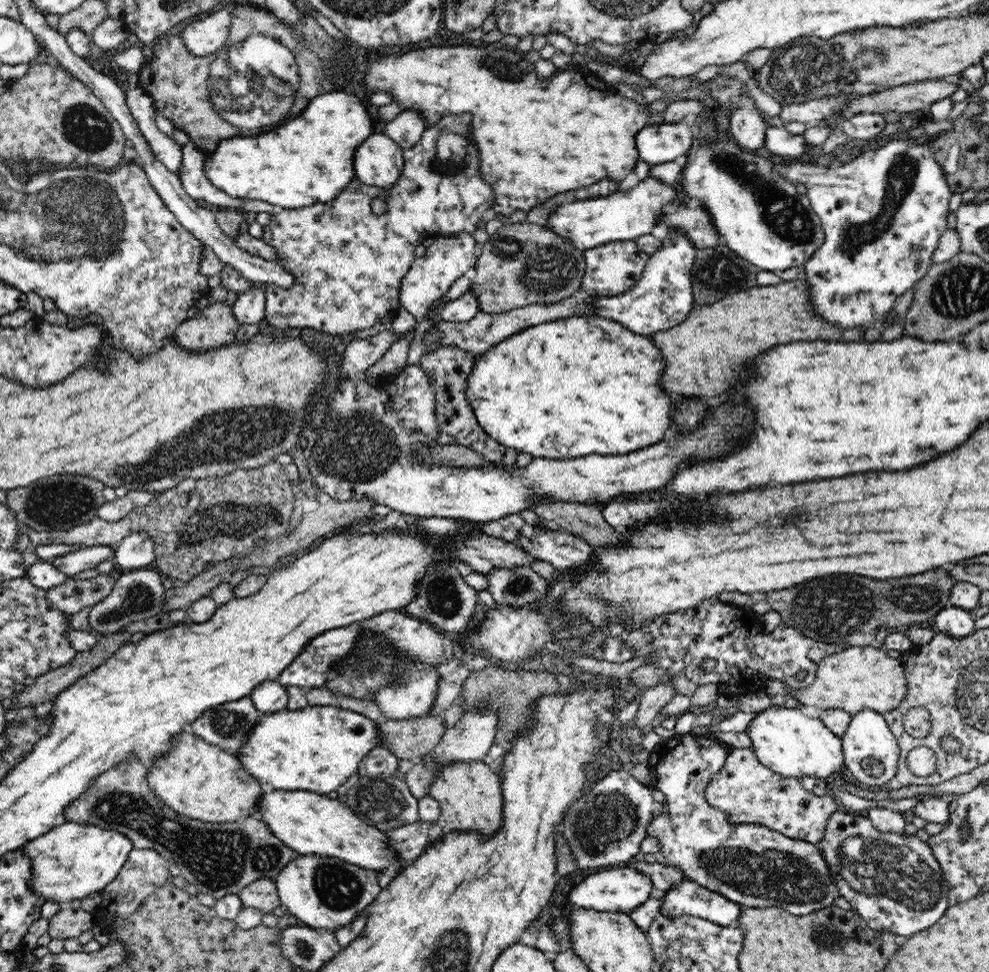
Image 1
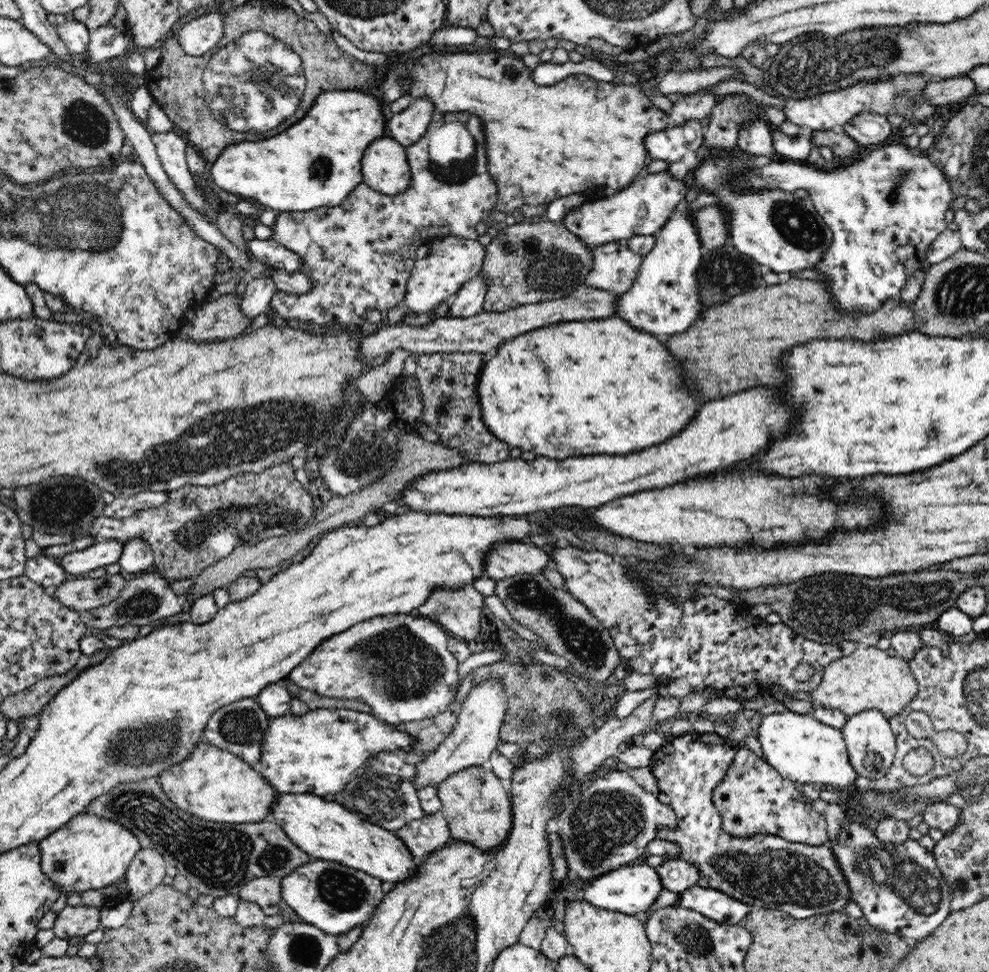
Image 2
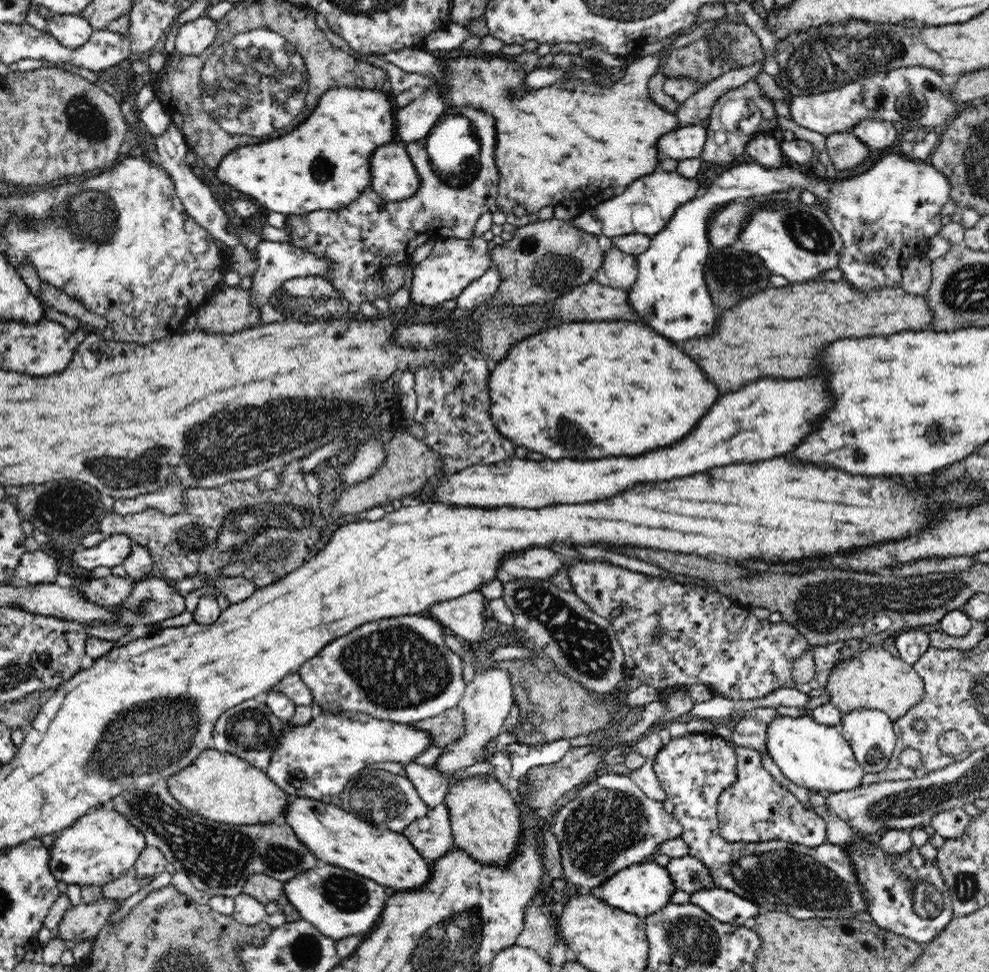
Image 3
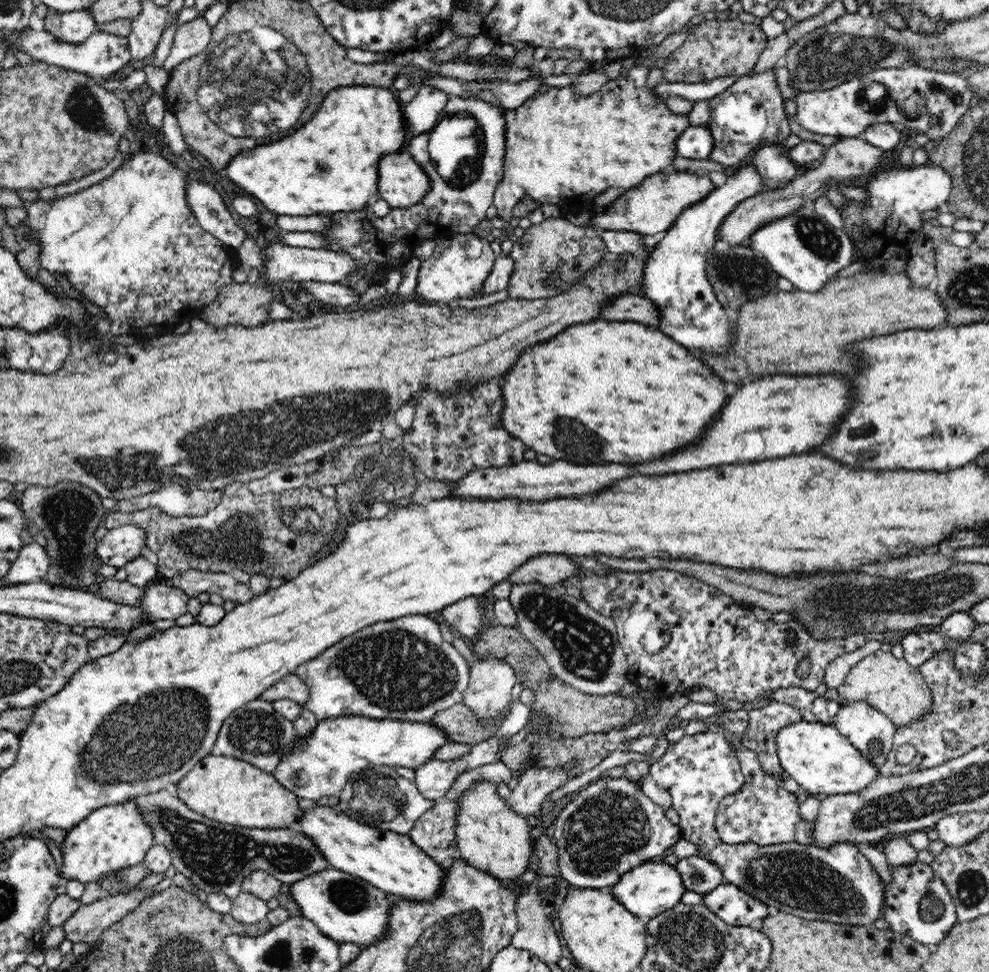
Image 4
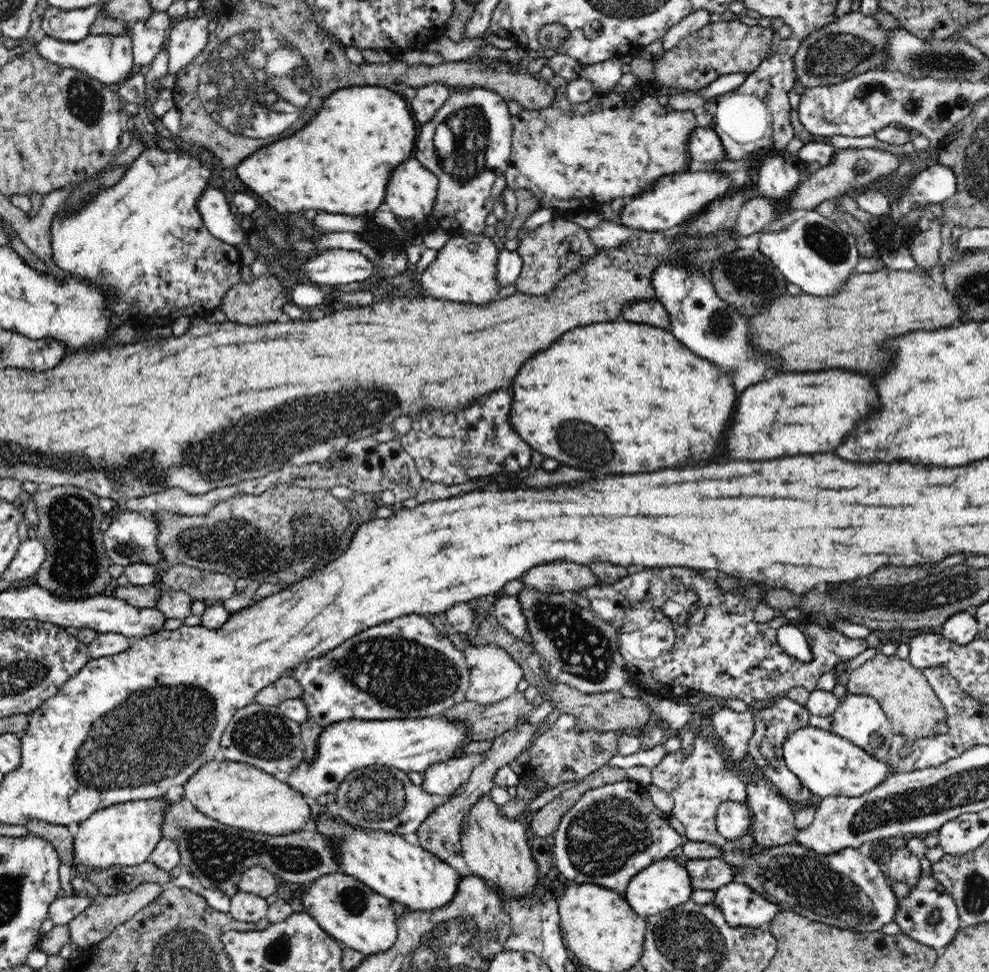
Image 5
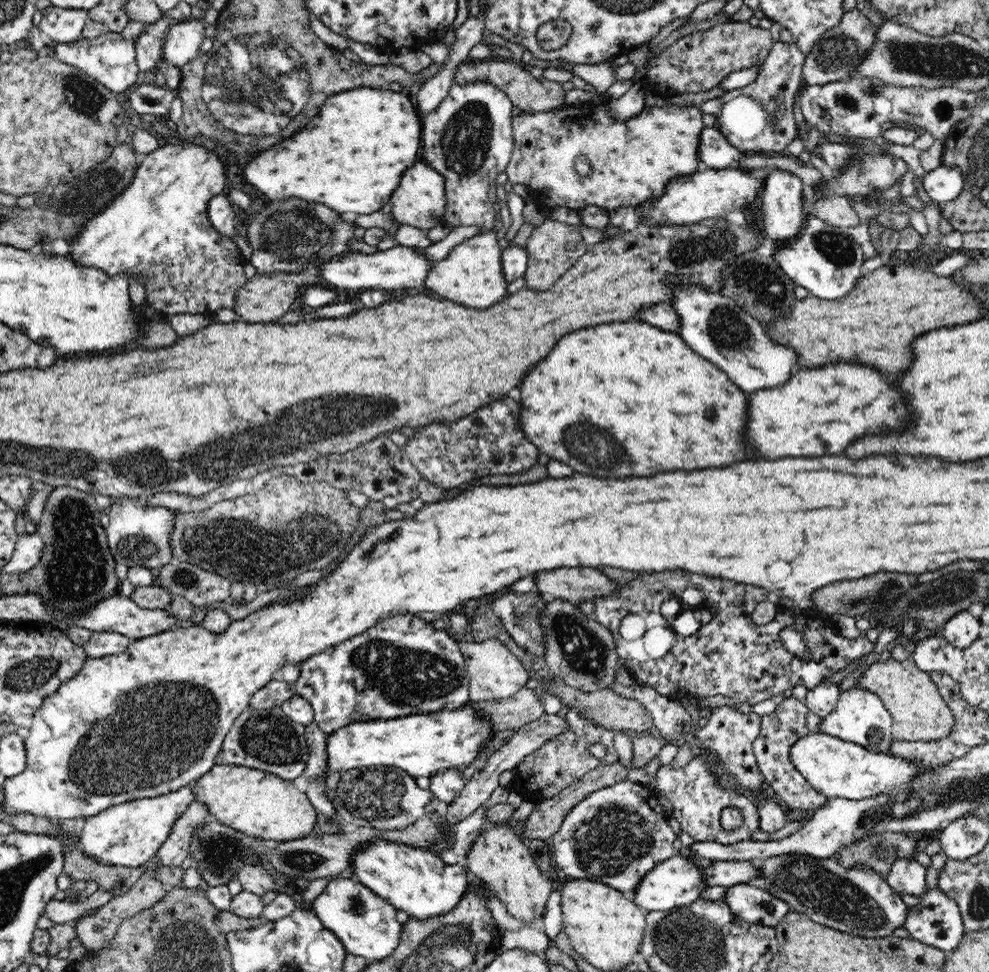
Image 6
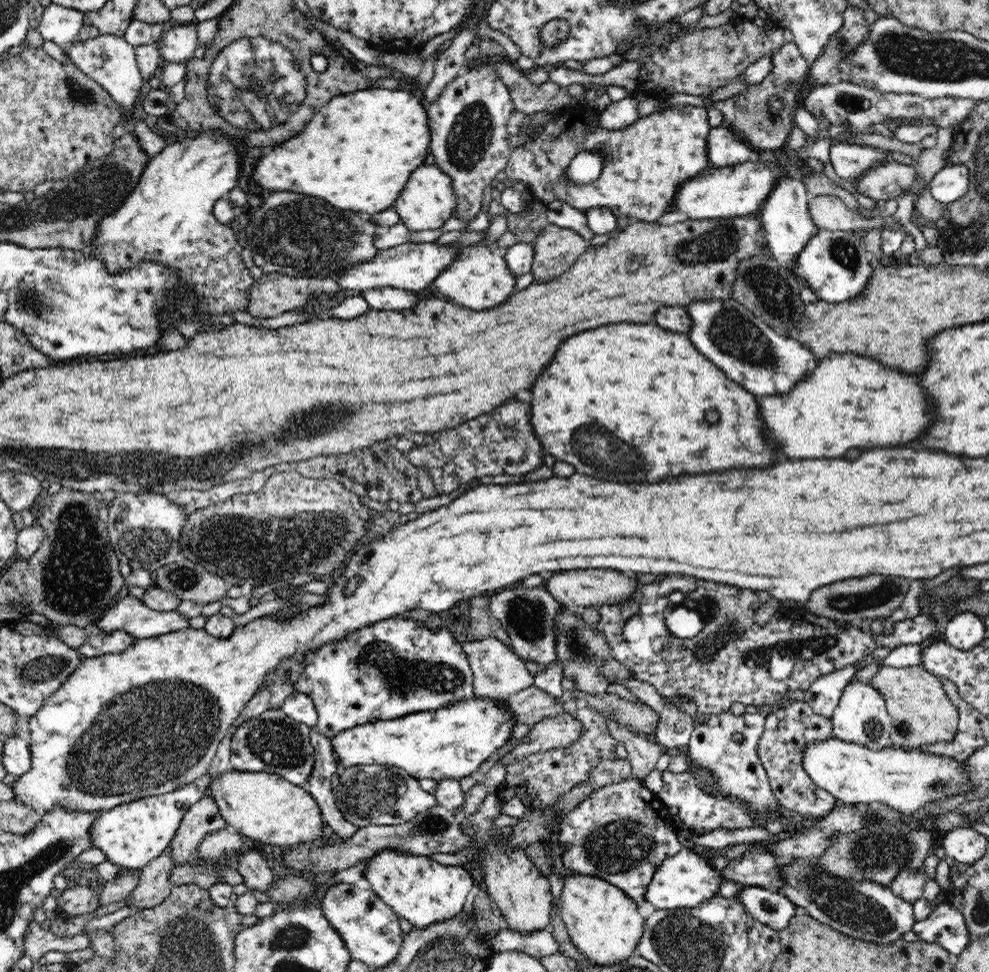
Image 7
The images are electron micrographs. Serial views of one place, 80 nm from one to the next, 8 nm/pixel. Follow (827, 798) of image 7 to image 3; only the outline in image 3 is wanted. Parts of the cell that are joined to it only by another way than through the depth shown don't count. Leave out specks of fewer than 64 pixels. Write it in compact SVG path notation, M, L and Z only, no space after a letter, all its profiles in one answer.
M772 707L754 708L740 714L734 724L731 740L736 747L747 747L766 752L765 739L768 725L778 716Z

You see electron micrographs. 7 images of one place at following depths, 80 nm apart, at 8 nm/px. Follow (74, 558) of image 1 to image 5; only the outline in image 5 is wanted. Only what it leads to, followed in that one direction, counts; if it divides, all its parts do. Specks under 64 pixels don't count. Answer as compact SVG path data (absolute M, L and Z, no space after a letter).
M117 506L111 514L111 519L108 529L103 532L102 545L112 564L124 567L134 562L146 562L152 565L162 563L162 553L156 547L158 529L152 514L130 512Z

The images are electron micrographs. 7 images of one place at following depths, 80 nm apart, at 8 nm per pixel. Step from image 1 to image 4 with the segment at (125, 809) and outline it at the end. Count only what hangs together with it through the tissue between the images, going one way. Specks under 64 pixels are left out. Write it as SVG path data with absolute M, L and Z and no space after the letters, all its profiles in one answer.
M174 784L165 785L158 792L128 798L124 803L126 801L136 803L136 809L152 827L153 845L169 850L175 870L185 874L196 888L208 895L222 893L236 898L243 891L242 881L254 871L267 872L287 886L330 867L312 840L300 831L302 827L298 822L272 829L222 824L190 810L178 799Z

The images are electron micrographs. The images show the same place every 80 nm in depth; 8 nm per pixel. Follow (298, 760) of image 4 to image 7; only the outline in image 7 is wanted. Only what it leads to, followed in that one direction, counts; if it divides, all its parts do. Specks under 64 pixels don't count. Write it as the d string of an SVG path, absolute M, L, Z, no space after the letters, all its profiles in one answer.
M472 697L456 706L420 712L393 720L378 720L342 730L331 740L338 765L387 765L404 770L412 778L462 780L477 772L490 754L504 746L515 726L511 714L498 701Z

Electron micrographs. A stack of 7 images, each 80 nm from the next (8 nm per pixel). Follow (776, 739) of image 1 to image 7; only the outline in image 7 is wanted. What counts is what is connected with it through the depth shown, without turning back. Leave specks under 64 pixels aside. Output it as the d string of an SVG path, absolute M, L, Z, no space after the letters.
M831 737L806 744L802 749L802 767L819 789L828 791L836 800L849 804L883 802L888 807L910 816L928 802L960 794L966 790L967 776L959 761L920 751L904 751L894 746L870 750L866 746L843 742Z

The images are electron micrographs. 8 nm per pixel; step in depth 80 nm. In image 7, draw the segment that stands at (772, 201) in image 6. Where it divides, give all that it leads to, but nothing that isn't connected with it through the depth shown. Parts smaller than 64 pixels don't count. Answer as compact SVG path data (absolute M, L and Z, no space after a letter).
M797 175L780 176L772 186L772 192L762 202L761 217L765 240L773 258L790 271L797 255L805 248L808 240L817 234L818 227L812 221L808 208L804 183Z

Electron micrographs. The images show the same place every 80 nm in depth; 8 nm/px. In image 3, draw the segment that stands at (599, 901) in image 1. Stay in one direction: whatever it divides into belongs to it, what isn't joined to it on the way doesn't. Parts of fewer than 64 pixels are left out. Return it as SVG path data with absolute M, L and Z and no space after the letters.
M653 859L619 870L610 878L606 878L598 887L600 888L600 894L596 896L598 899L602 899L608 906L638 915L643 919L654 914L656 910L664 908L670 900L670 894L676 890L666 867L654 863Z

